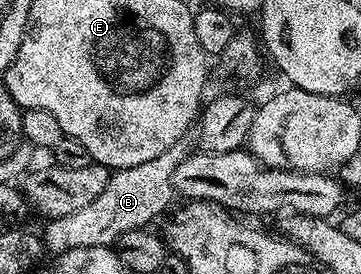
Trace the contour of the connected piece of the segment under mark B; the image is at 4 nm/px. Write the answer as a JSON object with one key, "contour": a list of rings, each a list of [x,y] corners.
{"contour":[[[183,142],[175,144],[165,154],[149,162],[141,162],[141,166],[112,171],[105,194],[101,194],[90,206],[85,206],[85,210],[76,210],[74,214],[65,214],[65,218],[46,221],[47,229],[41,232],[46,249],[58,254],[82,248],[105,248],[114,245],[121,234],[129,234],[129,230],[148,227],[152,223],[150,220],[157,219],[163,211],[166,213],[172,207],[171,199],[176,199],[173,174],[189,154],[185,145]]]}

